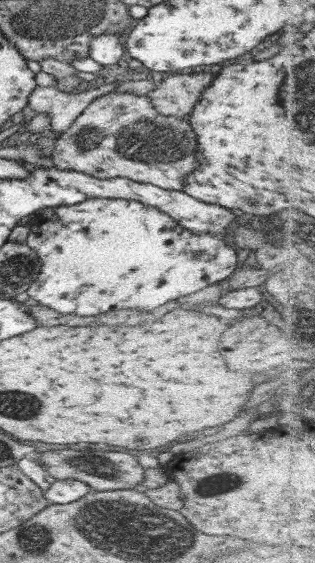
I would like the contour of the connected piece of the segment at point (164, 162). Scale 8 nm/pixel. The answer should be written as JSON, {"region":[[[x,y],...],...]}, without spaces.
{"region":[[[111,92],[93,99],[65,132],[56,135],[50,155],[54,167],[61,171],[77,171],[77,155],[81,155],[77,145],[81,149],[103,147],[119,153],[121,157],[151,163],[151,167],[109,167],[105,169],[105,179],[123,177],[161,189],[181,191],[183,177],[197,169],[197,139],[189,123],[175,119],[175,116],[157,113],[146,96]]]}

